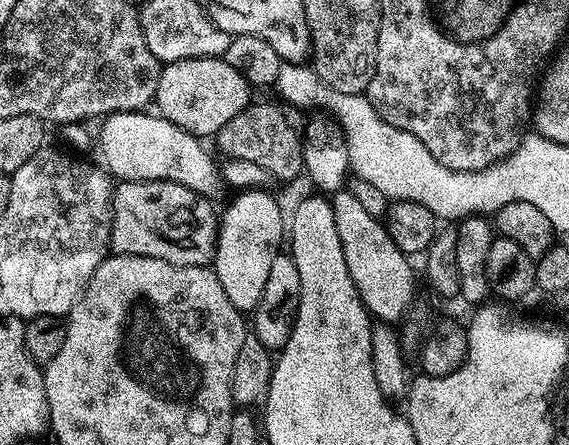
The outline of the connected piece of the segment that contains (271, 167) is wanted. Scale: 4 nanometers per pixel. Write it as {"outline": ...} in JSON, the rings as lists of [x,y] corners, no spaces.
{"outline":[[[250,103],[227,126],[223,126],[215,137],[215,143],[221,147],[223,157],[230,160],[246,159],[257,162],[265,168],[270,177],[281,180],[293,180],[302,175],[302,137],[299,132],[285,121],[285,116],[273,104]]]}

